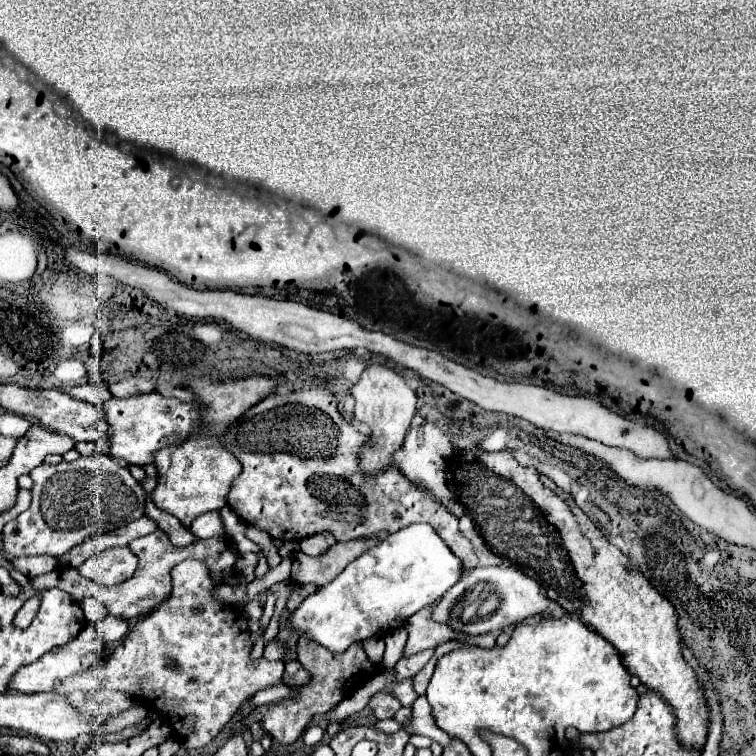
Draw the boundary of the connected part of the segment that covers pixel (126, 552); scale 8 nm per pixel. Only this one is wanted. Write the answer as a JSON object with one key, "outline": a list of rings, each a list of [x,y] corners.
{"outline":[[[118,546],[90,556],[78,570],[98,584],[114,586],[128,580],[136,568],[138,558],[132,554],[132,550],[128,546]]]}

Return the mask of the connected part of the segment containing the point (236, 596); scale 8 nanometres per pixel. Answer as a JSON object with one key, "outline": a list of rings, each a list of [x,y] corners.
{"outline":[[[220,584],[218,588],[212,590],[212,598],[220,600],[224,604],[238,604],[246,598],[246,588],[242,586],[230,586],[230,584]]]}

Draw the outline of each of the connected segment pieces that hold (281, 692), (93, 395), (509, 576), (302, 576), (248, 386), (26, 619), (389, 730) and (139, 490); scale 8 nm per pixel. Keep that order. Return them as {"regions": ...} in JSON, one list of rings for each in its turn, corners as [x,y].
{"regions":[[[[286,684],[280,688],[266,688],[254,694],[254,698],[250,700],[252,706],[262,706],[262,704],[274,704],[274,702],[282,702],[282,700],[292,700],[294,698],[294,690],[288,688]]],[[[84,384],[84,386],[66,386],[62,388],[62,392],[66,392],[68,396],[76,398],[76,400],[84,400],[88,404],[94,404],[94,406],[100,406],[104,404],[106,400],[112,398],[112,394],[108,392],[106,386],[102,384]]],[[[484,566],[466,570],[464,576],[438,600],[432,612],[432,620],[440,624],[452,626],[456,632],[464,632],[470,636],[488,634],[490,628],[504,628],[514,622],[522,622],[530,616],[538,616],[546,612],[548,598],[544,590],[520,570],[508,566]]],[[[360,538],[344,542],[344,544],[334,544],[330,546],[328,552],[320,556],[308,556],[298,552],[292,562],[292,572],[290,580],[294,584],[316,584],[324,586],[332,582],[344,566],[350,564],[368,550],[380,542],[377,538]]],[[[250,374],[250,376],[242,376],[242,378],[226,378],[226,380],[212,380],[210,376],[200,376],[188,382],[188,390],[194,394],[194,398],[198,400],[200,406],[204,406],[202,410],[202,424],[204,428],[200,428],[198,434],[194,434],[190,440],[184,440],[180,446],[166,446],[160,448],[158,452],[154,452],[154,464],[158,470],[158,484],[154,488],[154,492],[150,494],[152,502],[156,504],[156,508],[176,516],[186,528],[190,528],[192,520],[208,510],[218,510],[226,504],[228,500],[228,492],[232,482],[238,478],[242,464],[240,460],[224,446],[224,436],[230,432],[232,424],[236,424],[236,420],[240,420],[250,408],[254,408],[260,400],[264,400],[266,396],[276,392],[276,378],[266,376],[266,374]]],[[[38,594],[28,599],[22,608],[17,612],[13,620],[14,625],[22,630],[27,629],[36,616],[39,606],[40,596]]],[[[394,719],[379,720],[374,726],[377,730],[386,734],[392,734],[402,729],[402,725]]],[[[94,452],[92,456],[80,456],[76,462],[60,462],[58,466],[40,464],[40,468],[34,468],[30,472],[30,478],[34,480],[30,508],[22,512],[16,520],[8,522],[2,532],[2,548],[6,550],[8,558],[36,556],[36,554],[62,556],[64,552],[70,552],[74,546],[82,544],[86,538],[98,532],[110,532],[112,528],[120,528],[122,524],[130,524],[132,520],[144,516],[146,508],[144,488],[110,454]]]]}

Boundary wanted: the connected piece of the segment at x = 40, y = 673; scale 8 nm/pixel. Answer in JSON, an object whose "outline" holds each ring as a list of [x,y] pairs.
{"outline":[[[88,622],[84,626],[84,632],[80,632],[80,636],[76,636],[72,642],[64,644],[64,646],[58,646],[54,648],[52,652],[44,654],[40,660],[36,660],[34,664],[28,664],[28,668],[22,668],[14,678],[12,678],[12,684],[10,688],[12,690],[18,690],[18,692],[24,692],[24,694],[34,694],[34,692],[52,692],[56,690],[58,684],[62,684],[66,678],[74,676],[74,674],[80,674],[88,668],[92,668],[100,658],[106,658],[104,656],[104,642],[100,638],[100,632],[98,632],[98,624],[96,622]]]}

